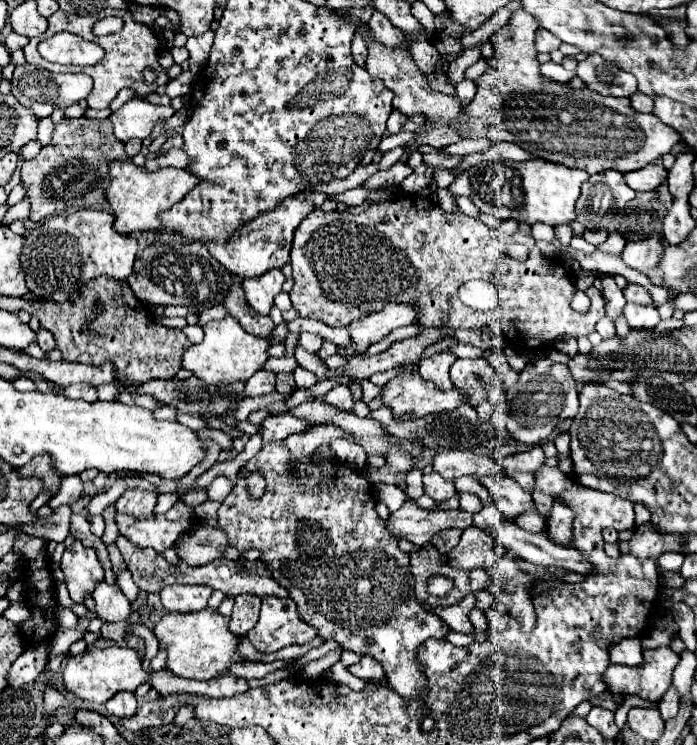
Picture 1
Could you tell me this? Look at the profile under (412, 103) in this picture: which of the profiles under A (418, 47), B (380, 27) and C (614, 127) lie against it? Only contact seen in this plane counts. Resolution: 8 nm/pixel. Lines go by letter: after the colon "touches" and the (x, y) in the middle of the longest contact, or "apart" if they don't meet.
A: touches (412, 55)
B: touches (381, 41)
C: touches (465, 115)

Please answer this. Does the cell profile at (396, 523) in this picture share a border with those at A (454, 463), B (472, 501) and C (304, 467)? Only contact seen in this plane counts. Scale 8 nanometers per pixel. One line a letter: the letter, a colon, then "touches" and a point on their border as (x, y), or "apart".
A: apart
B: touches (466, 511)
C: touches (390, 531)

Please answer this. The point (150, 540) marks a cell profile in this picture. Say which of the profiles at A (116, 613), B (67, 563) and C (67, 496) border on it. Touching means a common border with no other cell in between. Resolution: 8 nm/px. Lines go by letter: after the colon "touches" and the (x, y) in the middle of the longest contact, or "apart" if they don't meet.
A: apart
B: apart
C: apart

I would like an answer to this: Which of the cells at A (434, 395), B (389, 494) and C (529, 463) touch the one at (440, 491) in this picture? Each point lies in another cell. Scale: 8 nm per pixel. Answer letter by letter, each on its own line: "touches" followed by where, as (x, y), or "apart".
A: apart
B: apart
C: apart

